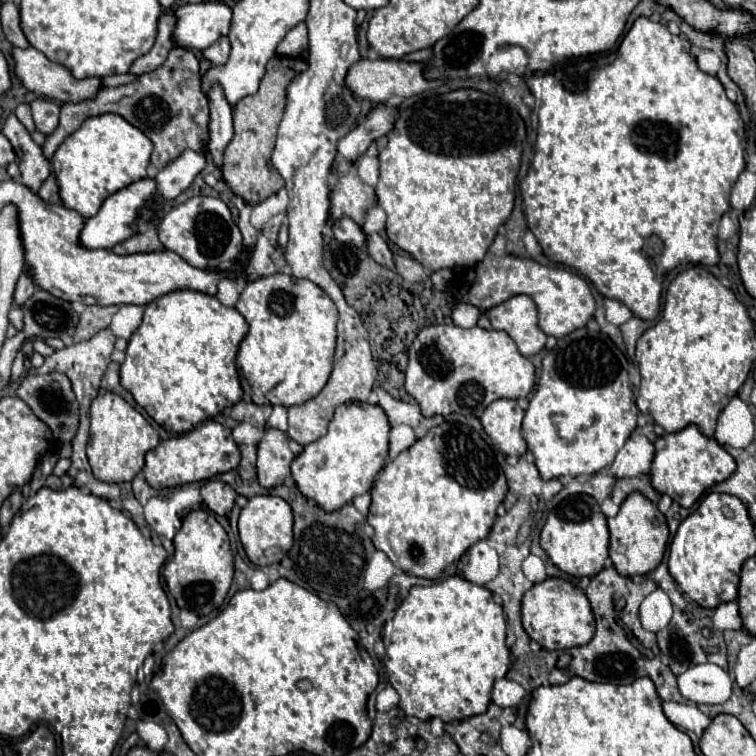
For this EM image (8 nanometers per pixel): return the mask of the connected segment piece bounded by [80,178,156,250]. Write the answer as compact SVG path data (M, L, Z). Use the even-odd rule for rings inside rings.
M144 178L144 180L138 180L118 192L114 192L112 196L108 196L102 204L102 208L98 210L96 216L88 218L82 232L80 232L80 244L84 248L114 248L116 244L128 240L132 234L138 232L140 224L148 222L150 220L150 210L144 210L142 204L146 204L152 196L154 196L154 190L156 190L156 184L154 180L150 178Z

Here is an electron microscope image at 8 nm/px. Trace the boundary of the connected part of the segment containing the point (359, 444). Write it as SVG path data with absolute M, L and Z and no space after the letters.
M346 402L338 406L328 426L328 434L304 446L302 454L292 462L292 476L298 490L306 498L316 500L326 512L338 510L352 502L354 496L366 494L388 458L388 434L390 424L380 406L368 402Z

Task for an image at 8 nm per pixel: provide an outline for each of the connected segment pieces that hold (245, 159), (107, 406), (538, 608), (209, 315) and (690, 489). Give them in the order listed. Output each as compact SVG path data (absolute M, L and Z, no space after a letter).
M274 54L266 66L266 74L260 82L260 90L252 96L242 98L234 108L234 138L230 140L224 152L222 178L234 190L234 194L242 196L246 202L258 204L268 196L276 194L284 186L282 176L270 164L270 156L276 142L276 130L286 106L286 86L298 72L304 72L306 68L308 62L304 58Z
M100 392L90 406L90 442L88 460L92 474L102 482L130 482L144 466L144 456L148 450L156 448L160 442L158 432L152 424L134 410L122 396L114 392Z
M546 578L534 584L522 598L522 626L532 640L536 640L546 650L566 650L574 646L584 646L592 640L596 632L594 614L586 594L572 582L564 578Z
M176 290L164 294L146 306L144 320L128 342L126 360L120 368L120 382L148 412L148 416L156 420L164 430L172 434L188 432L202 423L202 420L216 416L242 398L236 352L246 332L248 324L244 316L236 308L220 304L214 296L194 290Z
M694 424L680 432L660 436L654 446L656 456L650 474L652 486L660 494L668 494L674 502L678 502L684 508L690 508L708 488L712 488L718 482L724 482L736 470L734 458L714 438L704 436Z

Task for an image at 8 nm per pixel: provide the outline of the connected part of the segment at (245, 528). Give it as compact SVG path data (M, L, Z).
M270 494L250 498L248 504L242 508L240 520L238 520L240 540L242 540L242 546L244 546L250 562L254 566L262 566L262 568L270 566L274 562L280 562L286 556L286 552L292 548L292 542L294 542L292 524L294 524L292 508L284 498L270 496Z

